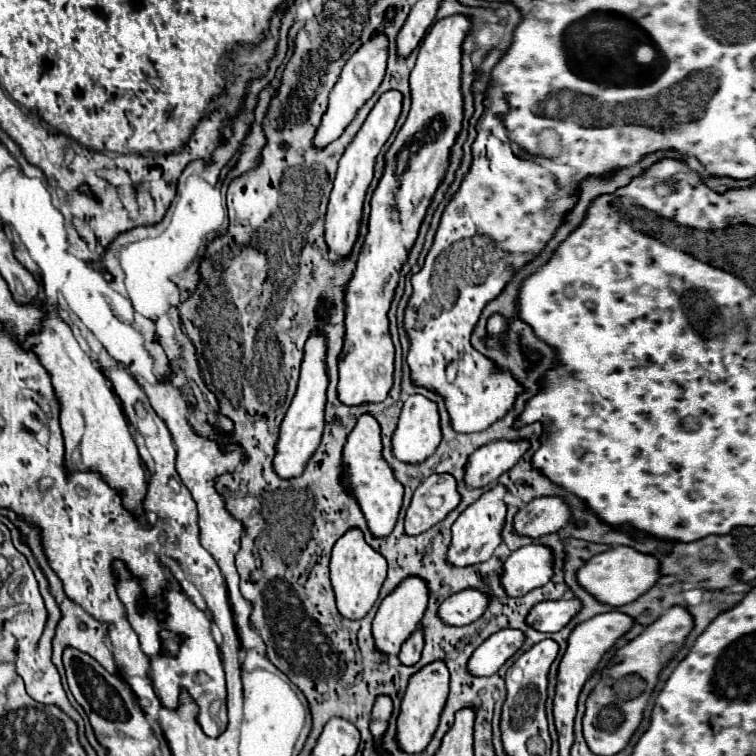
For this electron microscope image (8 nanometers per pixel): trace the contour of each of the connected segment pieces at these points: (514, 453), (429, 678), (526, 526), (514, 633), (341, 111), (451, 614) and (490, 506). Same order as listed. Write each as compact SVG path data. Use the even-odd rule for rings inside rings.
M500 440L500 442L490 442L480 450L472 452L472 458L468 458L468 466L464 468L466 486L484 488L490 482L498 480L520 460L520 456L528 448L530 448L528 440L520 442Z
M432 662L410 678L408 690L404 694L404 700L400 704L400 712L396 718L396 742L402 752L418 754L432 740L448 696L448 680L450 680L450 674L444 662Z
M544 496L536 498L526 504L516 516L512 532L518 536L540 538L564 528L570 520L570 510L566 502L558 496Z
M500 630L484 640L468 660L468 672L472 676L492 676L498 668L522 646L524 634L520 630Z
M376 34L356 54L352 54L352 58L346 62L346 66L344 66L344 70L340 74L340 80L336 82L336 86L330 92L328 110L324 112L324 118L322 118L322 122L320 122L318 130L316 130L316 136L312 140L312 146L316 146L318 150L322 150L324 146L328 146L336 138L340 138L340 134L352 122L352 118L356 116L356 112L378 90L378 86L380 86L380 82L384 78L384 72L386 72L386 58L388 58L388 40L382 34Z
M462 590L440 604L438 616L448 626L466 626L478 620L486 606L488 596L484 596L478 590Z
M498 484L492 490L484 492L474 504L470 504L458 516L458 520L452 524L452 542L450 542L448 554L446 554L448 564L452 564L456 568L474 566L474 564L486 562L494 554L496 546L502 542L500 530L502 530L504 520L506 520L506 504L502 500L504 494L506 494L506 488Z

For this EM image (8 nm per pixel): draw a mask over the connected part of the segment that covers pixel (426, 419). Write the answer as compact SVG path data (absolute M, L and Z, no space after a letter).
M420 394L408 396L392 434L394 456L404 464L420 464L436 452L440 438L436 404Z

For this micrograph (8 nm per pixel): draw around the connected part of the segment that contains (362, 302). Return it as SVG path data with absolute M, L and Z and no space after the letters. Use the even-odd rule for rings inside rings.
M450 16L444 20L438 20L426 38L420 44L416 66L410 74L410 96L412 106L408 112L408 118L404 126L400 128L396 140L388 148L384 156L384 174L380 178L378 188L372 194L370 200L370 220L368 220L368 234L364 238L364 244L358 254L356 270L352 272L352 278L348 280L348 286L344 286L344 304L346 304L346 316L344 316L344 350L340 352L338 362L338 398L346 406L360 406L368 402L382 402L390 388L392 388L392 376L394 376L394 346L388 334L388 308L394 298L394 290L398 286L400 268L408 258L408 252L418 236L420 224L424 220L426 208L438 188L438 184L444 178L444 170L448 166L450 148L462 128L462 94L460 94L460 44L464 36L470 30L470 22L464 16Z

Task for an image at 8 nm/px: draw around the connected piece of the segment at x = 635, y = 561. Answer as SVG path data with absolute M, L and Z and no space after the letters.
M614 546L594 558L590 558L578 572L576 580L578 584L598 602L604 602L608 606L624 606L628 602L634 602L638 596L648 592L658 578L658 560L648 554L640 554L628 546Z

